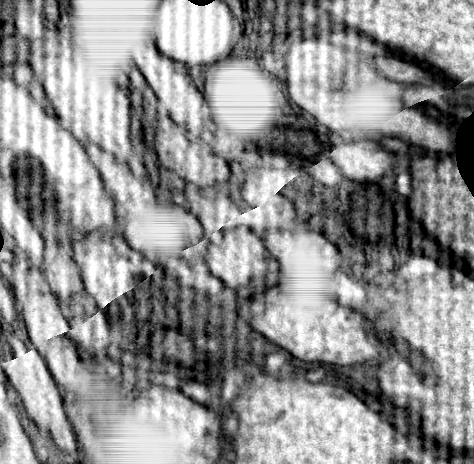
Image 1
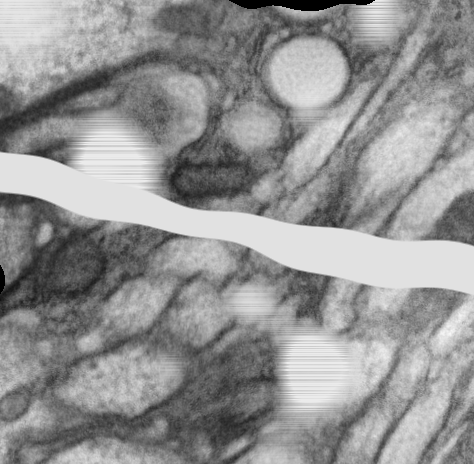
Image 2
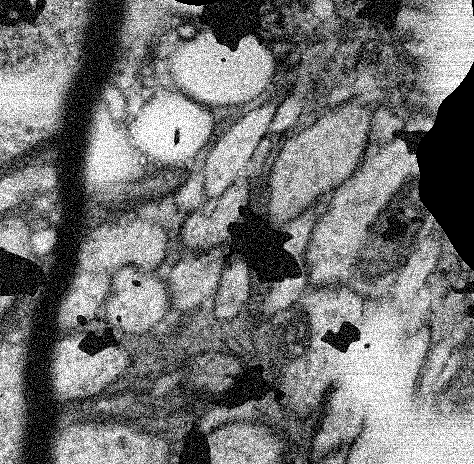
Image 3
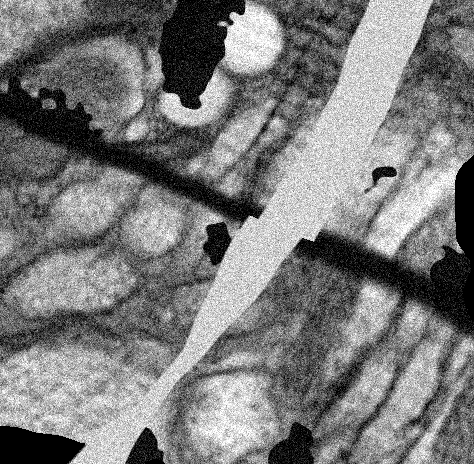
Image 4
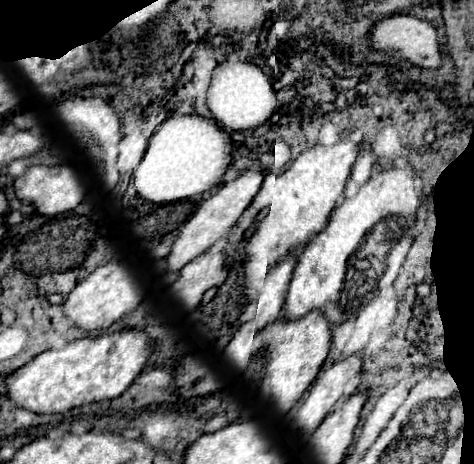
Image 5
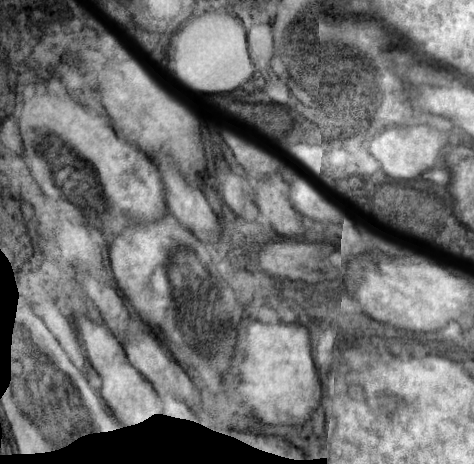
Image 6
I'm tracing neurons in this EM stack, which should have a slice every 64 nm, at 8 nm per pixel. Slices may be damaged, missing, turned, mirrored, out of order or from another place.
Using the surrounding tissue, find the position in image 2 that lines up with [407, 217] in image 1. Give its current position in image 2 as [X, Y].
[39, 268]

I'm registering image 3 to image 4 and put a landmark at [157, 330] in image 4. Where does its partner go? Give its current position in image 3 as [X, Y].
[150, 407]

